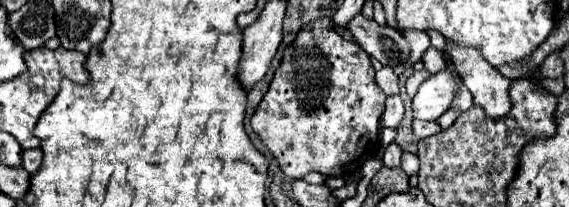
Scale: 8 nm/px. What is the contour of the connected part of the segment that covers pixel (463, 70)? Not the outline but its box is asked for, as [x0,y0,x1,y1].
[445,42,511,118]

